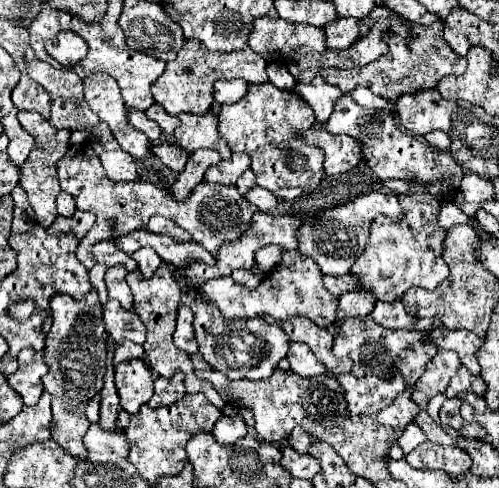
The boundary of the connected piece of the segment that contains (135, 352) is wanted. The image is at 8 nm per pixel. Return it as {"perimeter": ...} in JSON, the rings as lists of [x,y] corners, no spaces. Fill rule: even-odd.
{"perimeter":[[[125,340],[125,342],[121,342],[121,344],[115,346],[115,358],[113,358],[113,362],[119,364],[119,362],[131,360],[131,358],[143,358],[143,354],[145,354],[143,346],[137,346],[137,344]]]}

